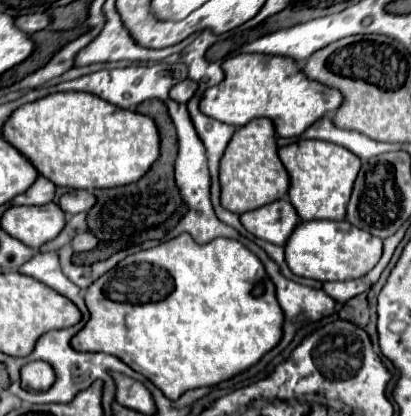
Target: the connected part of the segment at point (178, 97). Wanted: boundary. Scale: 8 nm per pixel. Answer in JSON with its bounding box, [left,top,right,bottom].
[170,79,196,103]

